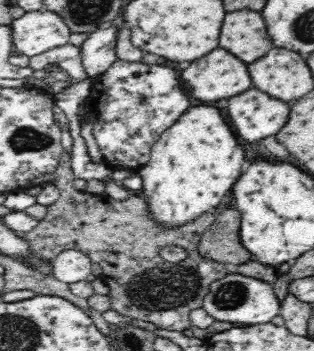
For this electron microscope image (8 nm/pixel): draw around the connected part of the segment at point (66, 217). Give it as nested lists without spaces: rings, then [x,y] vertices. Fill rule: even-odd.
[[[64,150],[53,181],[53,185],[60,190],[60,198],[54,204],[48,206],[48,213],[43,219],[39,220],[38,226],[34,230],[22,234],[30,242],[30,249],[34,251],[34,255],[52,262],[64,250],[81,251],[91,259],[92,263],[99,264],[102,267],[100,278],[110,288],[109,296],[111,297],[112,309],[124,314],[124,316],[136,318],[136,320],[153,322],[158,328],[164,328],[164,330],[183,331],[190,328],[189,312],[202,307],[202,300],[208,294],[208,286],[227,273],[224,264],[205,258],[199,252],[201,236],[208,229],[212,229],[216,222],[216,214],[207,211],[198,218],[182,224],[182,226],[168,228],[159,224],[153,218],[151,212],[149,212],[148,203],[141,193],[131,193],[125,200],[115,200],[106,193],[92,196],[92,194],[76,190],[74,180],[71,154]],[[168,245],[186,249],[188,258],[176,264],[163,260],[159,252]]]

